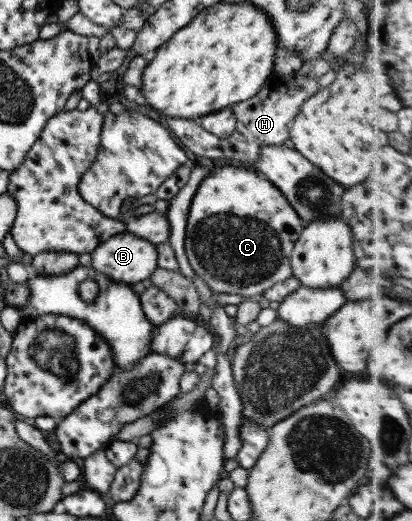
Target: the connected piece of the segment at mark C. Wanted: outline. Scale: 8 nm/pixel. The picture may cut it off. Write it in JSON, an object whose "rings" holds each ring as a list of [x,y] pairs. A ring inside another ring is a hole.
{"rings":[[[236,167],[214,171],[200,183],[192,198],[185,237],[189,264],[214,293],[241,295],[247,299],[259,297],[278,281],[286,281],[293,275],[290,256],[304,223],[286,197],[254,171]]]}

